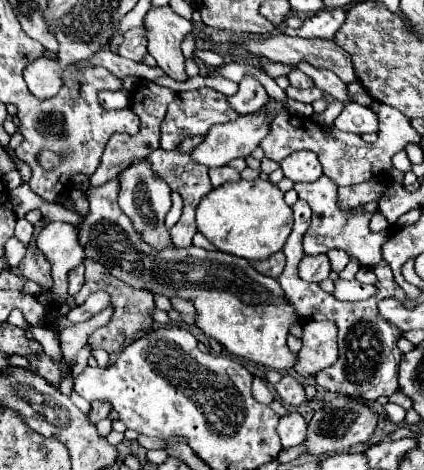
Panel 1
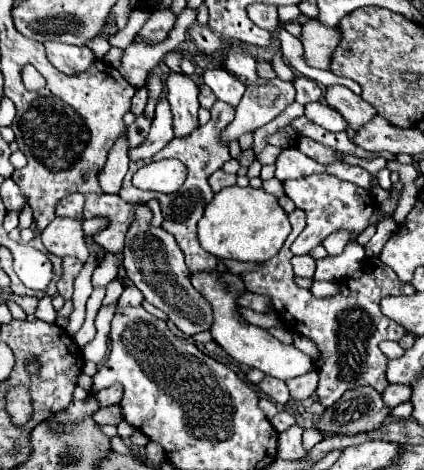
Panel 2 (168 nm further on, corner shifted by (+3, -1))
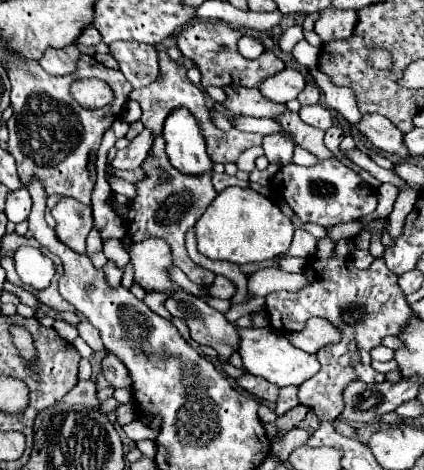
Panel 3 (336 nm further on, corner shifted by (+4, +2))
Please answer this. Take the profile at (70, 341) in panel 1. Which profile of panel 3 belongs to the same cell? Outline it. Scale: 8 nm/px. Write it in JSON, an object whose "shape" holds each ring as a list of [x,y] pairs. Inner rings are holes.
{"shape":[[[117,239],[103,241],[103,253],[105,253],[107,259],[113,261],[121,271],[125,271],[127,263],[129,263],[129,255],[127,255],[127,249],[121,245],[121,241],[117,241]]]}

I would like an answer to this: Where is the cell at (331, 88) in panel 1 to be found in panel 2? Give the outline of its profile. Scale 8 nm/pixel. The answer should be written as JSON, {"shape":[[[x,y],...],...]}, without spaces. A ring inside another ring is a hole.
{"shape":[[[330,86],[326,90],[326,102],[336,108],[344,116],[348,126],[354,130],[360,130],[366,122],[376,116],[376,110],[370,104],[366,104],[360,96],[352,94],[344,86]]]}

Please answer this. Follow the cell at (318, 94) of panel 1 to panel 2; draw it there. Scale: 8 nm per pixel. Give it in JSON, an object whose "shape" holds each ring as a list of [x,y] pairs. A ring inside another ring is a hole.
{"shape":[[[274,78],[262,80],[258,84],[248,84],[246,92],[236,106],[236,118],[226,126],[222,138],[226,142],[236,140],[244,132],[254,132],[260,126],[274,120],[288,104],[294,102],[294,84]]]}

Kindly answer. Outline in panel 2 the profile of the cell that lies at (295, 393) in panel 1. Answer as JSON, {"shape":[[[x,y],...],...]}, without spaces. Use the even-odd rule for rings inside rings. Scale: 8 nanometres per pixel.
{"shape":[[[264,376],[262,382],[258,384],[258,388],[260,388],[264,394],[268,394],[274,402],[278,402],[278,404],[282,404],[282,406],[284,406],[284,404],[288,402],[288,398],[290,398],[286,382],[276,380],[276,378],[272,378],[272,376]]]}

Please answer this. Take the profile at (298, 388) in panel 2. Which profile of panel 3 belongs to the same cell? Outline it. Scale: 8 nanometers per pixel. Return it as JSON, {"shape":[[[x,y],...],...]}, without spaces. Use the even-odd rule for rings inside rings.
{"shape":[[[295,385],[283,387],[283,389],[279,391],[279,399],[277,399],[275,413],[277,413],[277,415],[283,415],[287,409],[295,407],[295,405],[299,403],[299,397],[297,397],[297,393],[299,393],[299,387],[295,387]]]}

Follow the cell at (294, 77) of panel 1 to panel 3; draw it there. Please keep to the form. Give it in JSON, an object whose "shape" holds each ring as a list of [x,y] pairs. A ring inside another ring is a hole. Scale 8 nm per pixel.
{"shape":[[[307,83],[307,85],[305,85],[305,89],[299,93],[297,101],[299,101],[301,105],[313,105],[313,103],[319,103],[319,97],[321,97],[321,93],[319,93],[317,85]]]}

